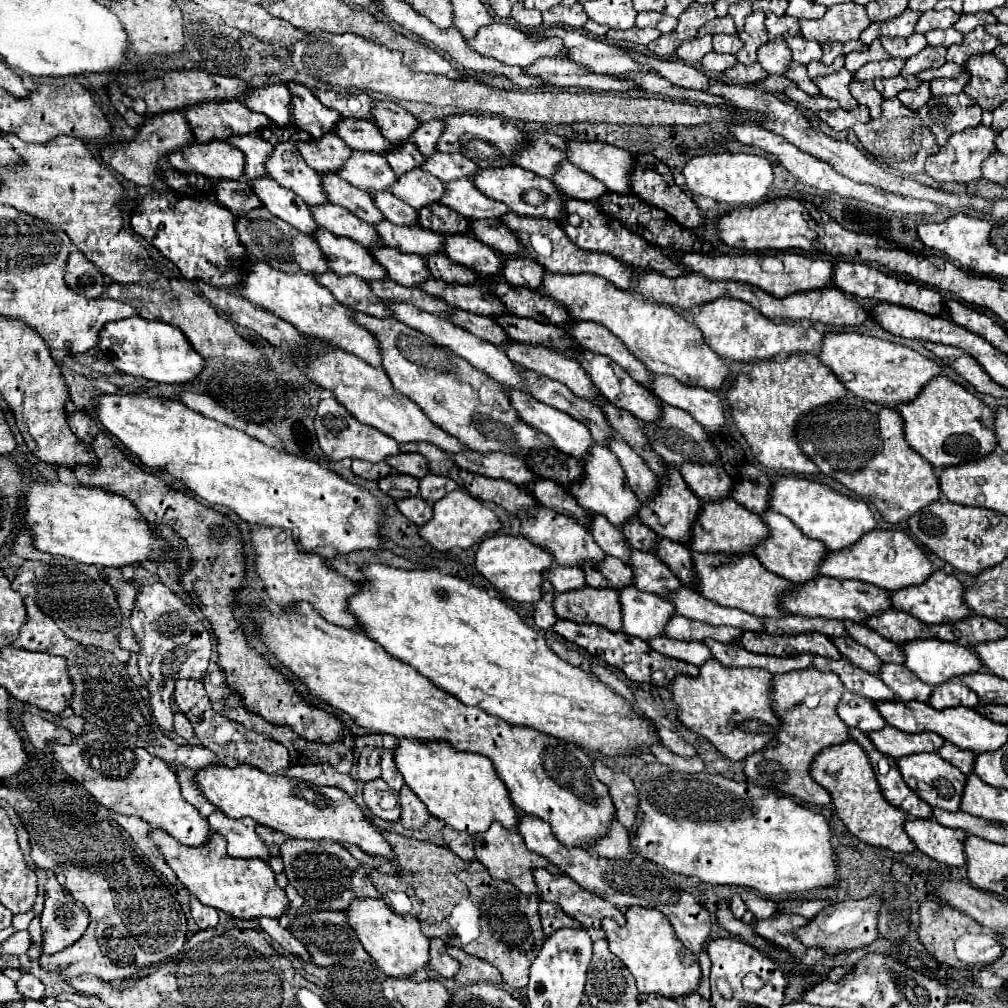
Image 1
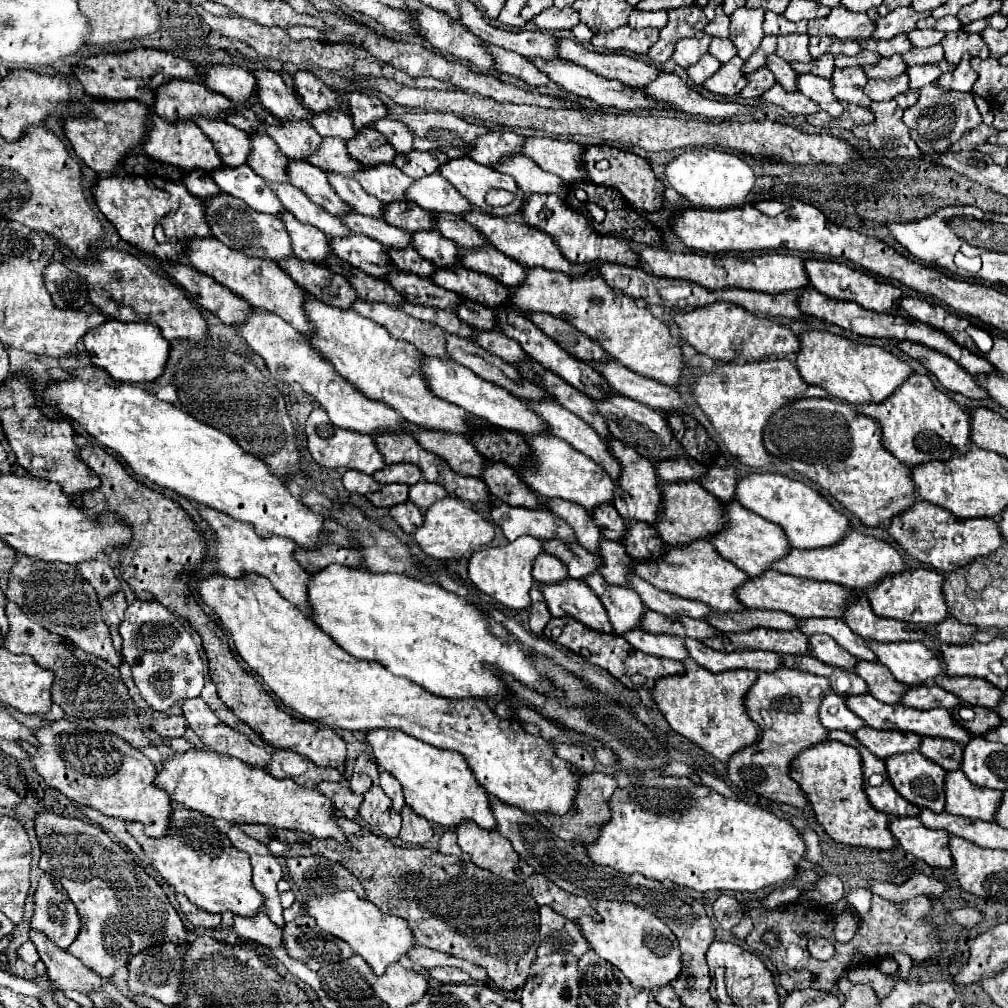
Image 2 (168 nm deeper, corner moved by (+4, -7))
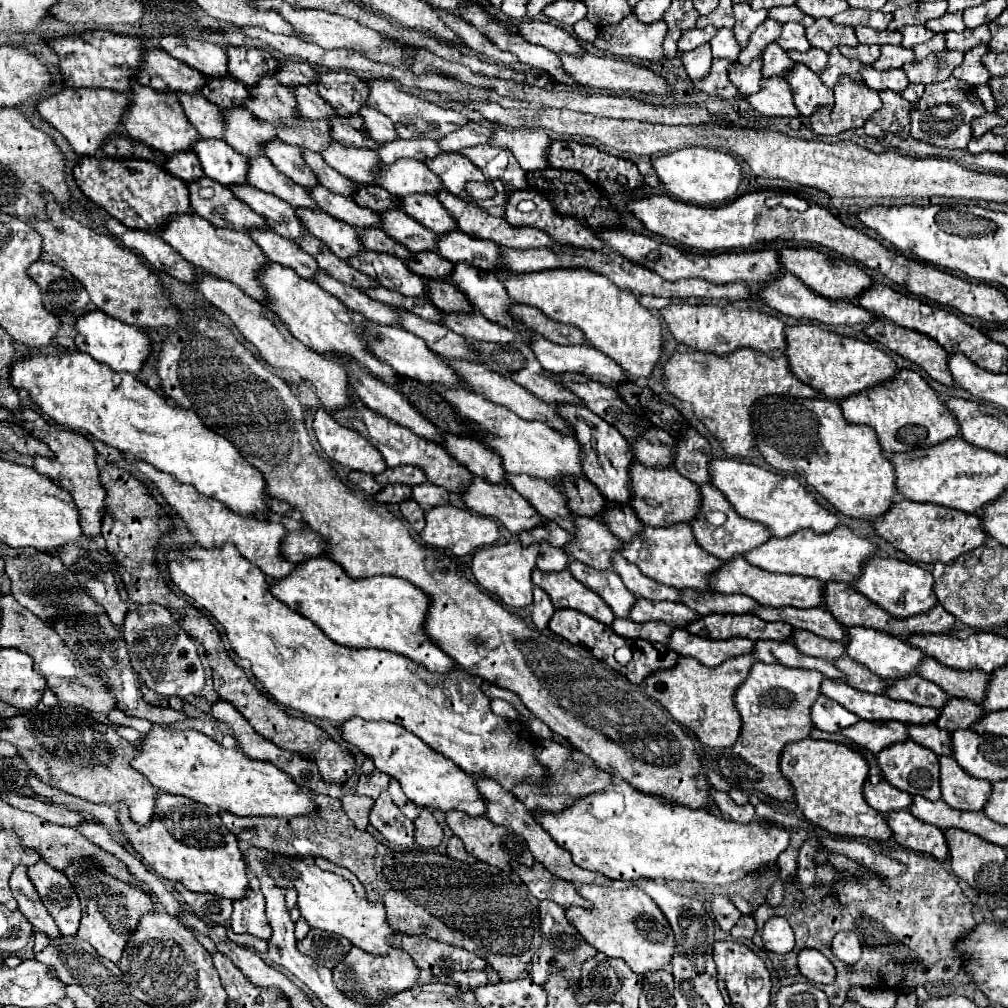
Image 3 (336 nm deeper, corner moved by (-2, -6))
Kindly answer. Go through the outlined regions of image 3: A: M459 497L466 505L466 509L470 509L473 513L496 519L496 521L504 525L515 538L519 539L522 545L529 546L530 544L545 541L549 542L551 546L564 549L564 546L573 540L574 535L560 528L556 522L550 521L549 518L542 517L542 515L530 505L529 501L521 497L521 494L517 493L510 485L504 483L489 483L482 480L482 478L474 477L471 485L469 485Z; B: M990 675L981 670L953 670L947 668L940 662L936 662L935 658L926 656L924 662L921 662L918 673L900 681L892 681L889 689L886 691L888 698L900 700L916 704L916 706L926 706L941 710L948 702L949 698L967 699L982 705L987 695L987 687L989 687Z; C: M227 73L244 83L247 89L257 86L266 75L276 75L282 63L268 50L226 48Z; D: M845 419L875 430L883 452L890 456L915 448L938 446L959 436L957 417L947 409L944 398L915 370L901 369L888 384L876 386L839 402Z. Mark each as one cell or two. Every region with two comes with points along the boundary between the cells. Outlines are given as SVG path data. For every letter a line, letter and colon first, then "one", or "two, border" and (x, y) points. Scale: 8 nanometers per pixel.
A: two, border (550, 521), (526, 530), (516, 537)
B: two, border (917, 673), (936, 683), (950, 696)
C: one
D: one

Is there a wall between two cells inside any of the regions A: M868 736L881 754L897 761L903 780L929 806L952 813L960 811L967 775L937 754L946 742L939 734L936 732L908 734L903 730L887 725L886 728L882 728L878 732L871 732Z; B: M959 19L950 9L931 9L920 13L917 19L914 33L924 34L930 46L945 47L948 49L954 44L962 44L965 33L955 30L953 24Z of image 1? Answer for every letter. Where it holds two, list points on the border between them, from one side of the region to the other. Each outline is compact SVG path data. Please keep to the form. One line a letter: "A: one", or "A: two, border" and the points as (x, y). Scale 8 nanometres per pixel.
A: two, border (936, 753), (914, 753), (896, 760)
B: two, border (952, 27), (934, 29), (924, 34)

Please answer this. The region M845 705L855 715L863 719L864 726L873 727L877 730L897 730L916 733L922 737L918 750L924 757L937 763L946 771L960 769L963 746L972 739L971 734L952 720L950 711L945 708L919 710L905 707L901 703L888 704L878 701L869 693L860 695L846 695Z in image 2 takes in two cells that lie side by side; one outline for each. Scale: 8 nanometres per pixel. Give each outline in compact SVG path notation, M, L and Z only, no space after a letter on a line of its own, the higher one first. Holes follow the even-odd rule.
M869 693L860 695L846 695L845 705L851 709L855 715L863 719L864 726L873 727L877 730L897 730L916 733L920 737L943 737L953 739L961 743L962 746L972 739L971 734L964 730L959 724L952 720L950 711L945 708L935 708L919 710L905 707L901 703L888 704L878 701Z
M923 737L918 750L924 757L943 767L945 772L960 769L963 746L956 740L943 737Z

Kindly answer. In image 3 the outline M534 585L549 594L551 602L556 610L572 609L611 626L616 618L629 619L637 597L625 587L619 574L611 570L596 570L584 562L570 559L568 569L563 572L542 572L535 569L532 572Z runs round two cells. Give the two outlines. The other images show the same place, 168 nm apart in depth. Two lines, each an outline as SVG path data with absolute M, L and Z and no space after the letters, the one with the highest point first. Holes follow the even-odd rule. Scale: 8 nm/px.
M570 559L568 569L575 579L596 592L611 607L616 618L629 619L630 610L634 602L637 602L637 597L625 587L619 574L612 569L596 570L574 559Z
M535 569L532 572L532 581L536 587L549 594L556 610L578 610L609 627L616 619L611 607L596 592L575 579L569 569L563 572L542 572Z

